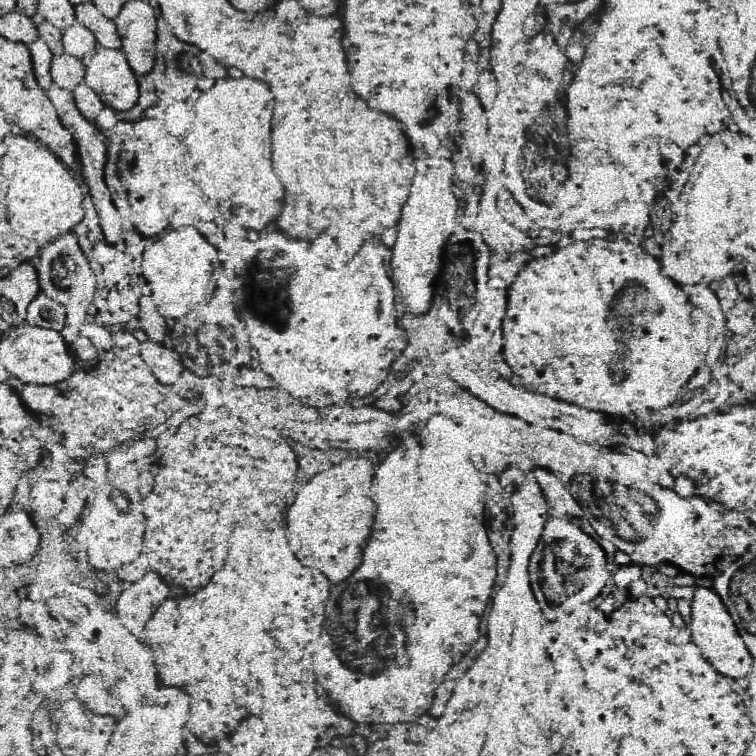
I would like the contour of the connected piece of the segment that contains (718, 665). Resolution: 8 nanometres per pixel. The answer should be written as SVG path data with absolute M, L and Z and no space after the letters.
M699 587L693 601L693 619L691 619L691 641L695 641L701 657L709 661L721 675L731 679L743 679L749 675L749 655L743 647L743 641L735 629L731 615L727 613L723 601L711 587Z

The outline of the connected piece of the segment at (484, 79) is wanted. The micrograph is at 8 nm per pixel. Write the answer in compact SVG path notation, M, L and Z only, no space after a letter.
M487 69L487 71L483 71L483 73L479 75L477 85L473 87L473 91L477 93L481 105L483 105L485 109L489 109L489 105L493 103L493 99L497 97L497 91L499 91L497 81L495 81L495 75L491 73L491 69Z

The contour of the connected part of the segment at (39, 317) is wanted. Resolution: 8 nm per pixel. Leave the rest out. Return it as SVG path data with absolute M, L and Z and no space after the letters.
M39 293L29 309L27 309L27 319L25 319L27 325L33 325L33 327L41 327L41 329L51 329L55 333L59 333L63 329L63 323L65 323L65 315L63 315L63 309L59 305L55 305L53 301L49 301L43 293Z

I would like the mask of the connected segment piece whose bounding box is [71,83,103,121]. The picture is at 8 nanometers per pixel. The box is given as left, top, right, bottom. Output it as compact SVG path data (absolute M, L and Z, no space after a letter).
M79 83L79 85L71 91L71 99L75 101L75 107L79 109L79 113L81 113L85 119L89 119L89 121L93 121L93 119L97 117L99 109L103 107L103 103L97 99L97 95L95 95L91 89L87 89L83 83Z

